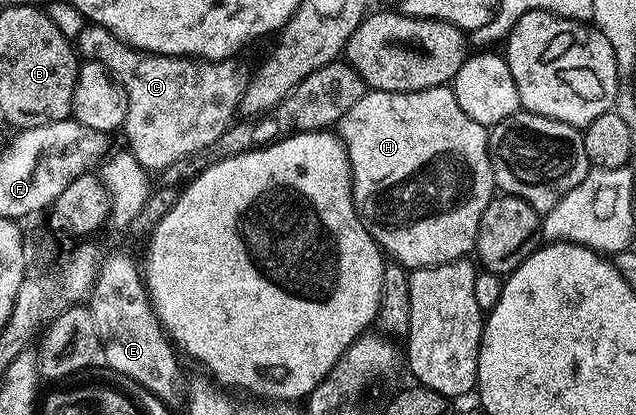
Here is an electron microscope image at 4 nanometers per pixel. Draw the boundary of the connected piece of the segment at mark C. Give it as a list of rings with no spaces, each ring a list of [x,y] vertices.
[[[90,22],[84,23],[77,41],[77,52],[84,61],[96,60],[97,62],[101,62],[101,66],[105,66],[108,72],[118,80],[119,85],[125,90],[125,94],[129,98],[129,114],[127,115],[127,123],[125,125],[125,133],[127,132],[126,147],[135,155],[137,162],[141,162],[141,166],[148,170],[168,168],[169,166],[173,166],[173,162],[177,162],[177,158],[185,158],[185,154],[193,154],[193,150],[201,150],[204,146],[209,146],[209,142],[213,142],[221,134],[225,134],[227,127],[236,119],[243,102],[245,75],[243,76],[242,70],[235,65],[236,61],[234,59],[216,61],[197,60],[190,56],[159,56],[155,52],[143,52],[140,48],[134,48],[125,42],[121,42],[121,38],[117,38],[113,33],[105,30],[99,24]]]

